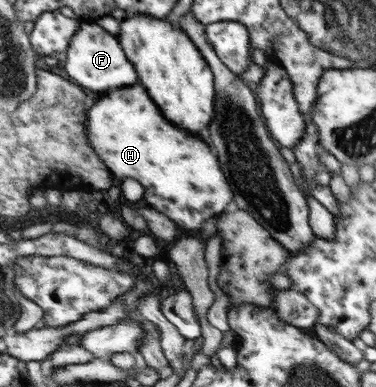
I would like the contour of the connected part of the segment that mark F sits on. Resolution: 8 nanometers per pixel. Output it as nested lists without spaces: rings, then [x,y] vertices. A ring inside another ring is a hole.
[[[82,20],[82,29],[75,36],[67,54],[68,60],[64,67],[82,87],[89,86],[97,92],[109,92],[121,86],[137,84],[137,72],[125,54],[120,37],[107,32],[96,22]]]

